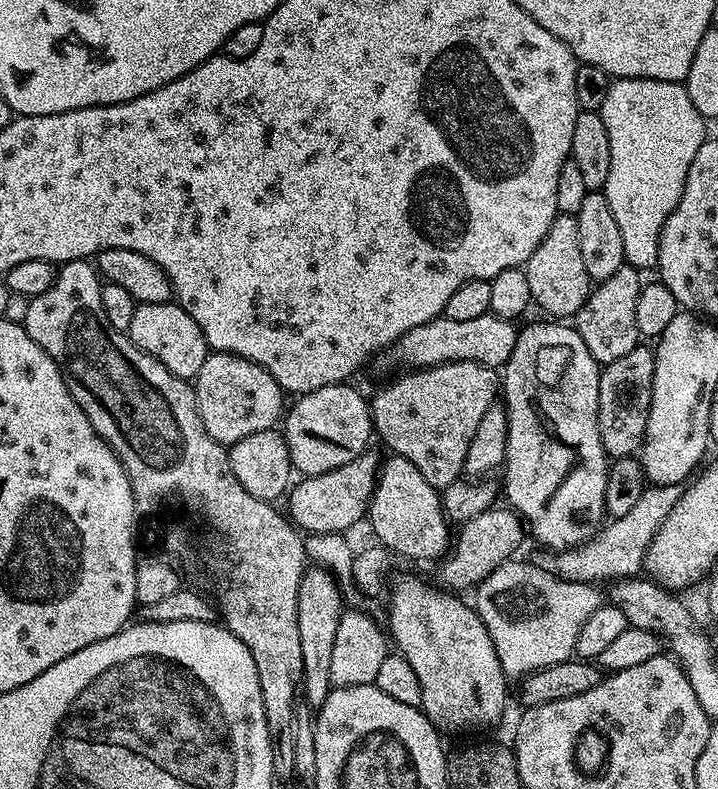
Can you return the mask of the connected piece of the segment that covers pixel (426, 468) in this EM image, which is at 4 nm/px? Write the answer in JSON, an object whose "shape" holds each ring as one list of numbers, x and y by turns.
{"shape":[[451,360,448,364,436,364,433,368,421,368,419,370,408,370,405,376,400,376,397,380,389,382,385,388,380,388,376,392,376,397,371,397,370,411,372,413,372,422,374,425,375,435,380,436,380,440,395,455,406,458,410,462,414,462,414,466,418,466,422,478,426,478,426,482,430,482,430,486,434,486,437,490,449,488,461,479,464,463,466,462,466,450,470,450,470,438,474,438,474,430,478,430,478,421,481,420,482,414,486,414,486,410,490,405,497,403,498,400,498,372,497,369,487,368,481,364,474,362,466,362,465,360]]}

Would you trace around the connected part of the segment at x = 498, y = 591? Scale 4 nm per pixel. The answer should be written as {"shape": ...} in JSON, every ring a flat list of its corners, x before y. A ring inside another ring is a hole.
{"shape":[[520,559,505,560,502,566,498,566,498,570,491,572,474,589,474,595,476,595,474,610,486,626,490,634,490,642,494,642,498,662,502,666,504,675,509,678,523,678,530,672,537,672,546,666,554,666,558,662,573,659,578,630,582,628,586,618,594,610,598,610,602,603,599,587,595,583,563,581,562,578,547,573,539,563,527,564]]}

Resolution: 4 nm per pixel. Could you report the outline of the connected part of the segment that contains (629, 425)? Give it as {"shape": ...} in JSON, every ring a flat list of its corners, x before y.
{"shape":[[638,346,625,354,623,358,617,358,615,362,603,365,600,381,598,382,598,430,605,453,609,457,633,455,644,443,646,434,646,418,650,410,650,398,652,397,652,383,654,382,654,352,651,347]]}

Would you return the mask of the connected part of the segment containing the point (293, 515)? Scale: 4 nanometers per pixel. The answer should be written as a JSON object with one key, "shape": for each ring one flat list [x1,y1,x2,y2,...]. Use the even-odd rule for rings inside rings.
{"shape":[[368,450,363,456,346,462,346,466,338,466,326,474,303,477,299,481,301,484,293,483,287,493,286,515,304,534,347,533,347,528,365,519,372,492,376,489,377,475,378,460,376,464,375,454]]}

